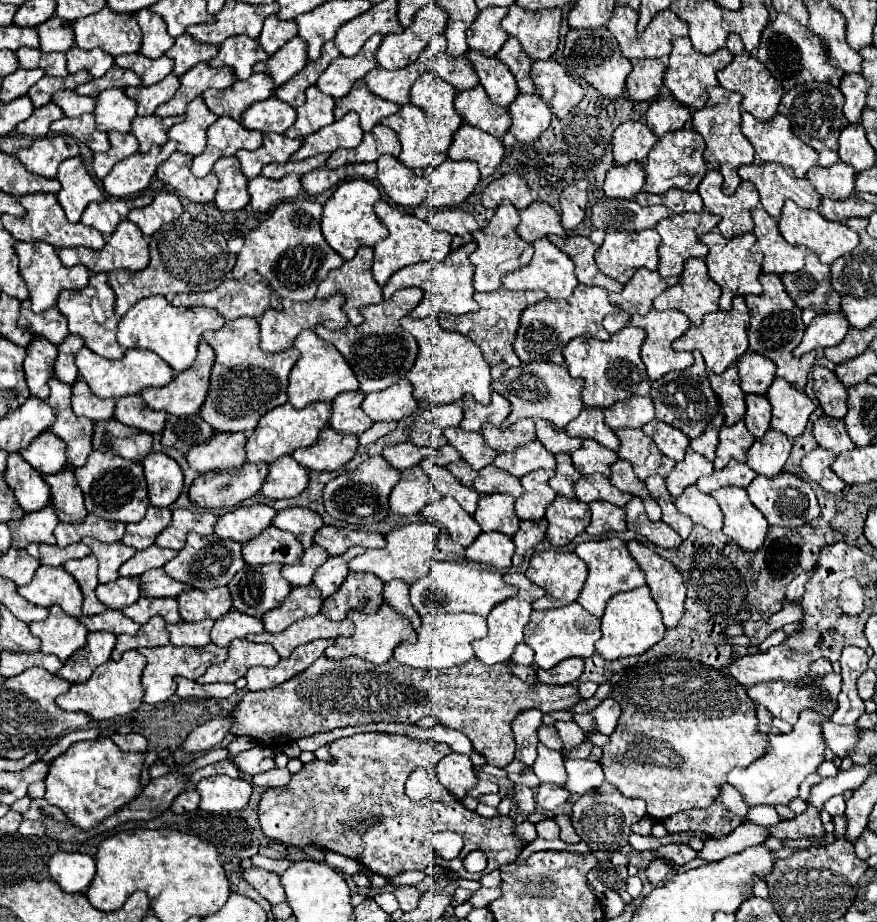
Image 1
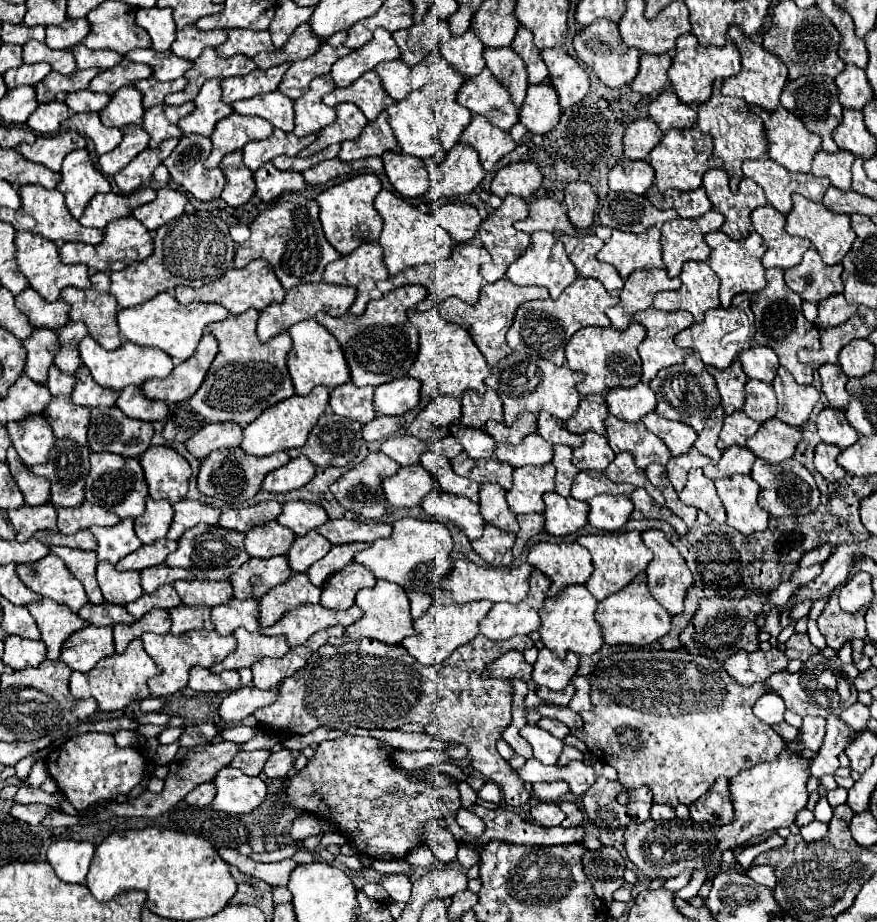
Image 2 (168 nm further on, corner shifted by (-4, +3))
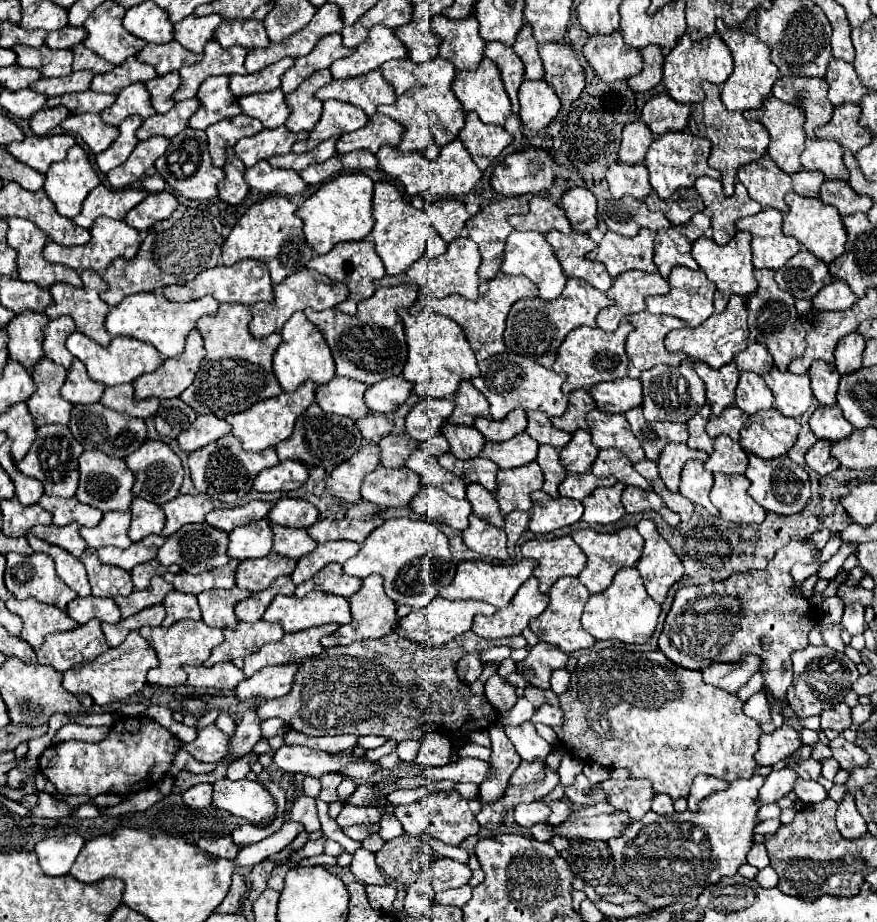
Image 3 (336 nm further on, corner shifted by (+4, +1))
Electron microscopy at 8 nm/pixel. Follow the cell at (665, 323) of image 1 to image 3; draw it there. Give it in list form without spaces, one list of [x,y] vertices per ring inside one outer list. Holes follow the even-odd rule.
[[[649,311],[627,315],[627,321],[635,327],[635,331],[627,337],[627,355],[629,355],[629,371],[631,379],[639,379],[639,375],[659,363],[679,365],[687,355],[669,353],[663,345],[665,335],[671,329],[685,327],[683,319],[671,315],[653,315]]]

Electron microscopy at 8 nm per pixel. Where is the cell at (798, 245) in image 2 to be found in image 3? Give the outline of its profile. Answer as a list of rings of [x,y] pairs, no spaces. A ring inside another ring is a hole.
[[[763,209],[753,217],[737,219],[737,229],[753,233],[753,265],[755,269],[781,269],[799,249],[795,237],[787,237],[781,231],[783,215],[777,209]]]

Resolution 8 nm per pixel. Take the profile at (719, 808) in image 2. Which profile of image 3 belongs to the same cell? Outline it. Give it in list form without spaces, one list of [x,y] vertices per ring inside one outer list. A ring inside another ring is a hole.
[[[699,775],[695,781],[693,781],[693,787],[691,787],[691,795],[689,795],[689,811],[697,813],[699,811],[699,801],[707,795],[711,795],[713,791],[719,791],[719,789],[725,789],[729,783],[727,781],[721,781],[721,779],[713,779],[711,775]]]

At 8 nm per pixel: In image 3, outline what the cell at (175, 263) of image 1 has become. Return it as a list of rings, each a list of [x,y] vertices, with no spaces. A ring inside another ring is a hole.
[[[181,195],[177,199],[179,199],[177,211],[169,219],[155,223],[147,231],[139,253],[131,261],[115,259],[115,263],[111,263],[111,267],[103,271],[101,277],[107,283],[107,291],[101,293],[101,299],[107,305],[115,307],[127,295],[133,293],[155,291],[167,285],[185,285],[193,281],[201,271],[217,265],[223,247],[223,237],[221,237],[223,225],[215,215],[209,213],[207,201],[189,201]]]

